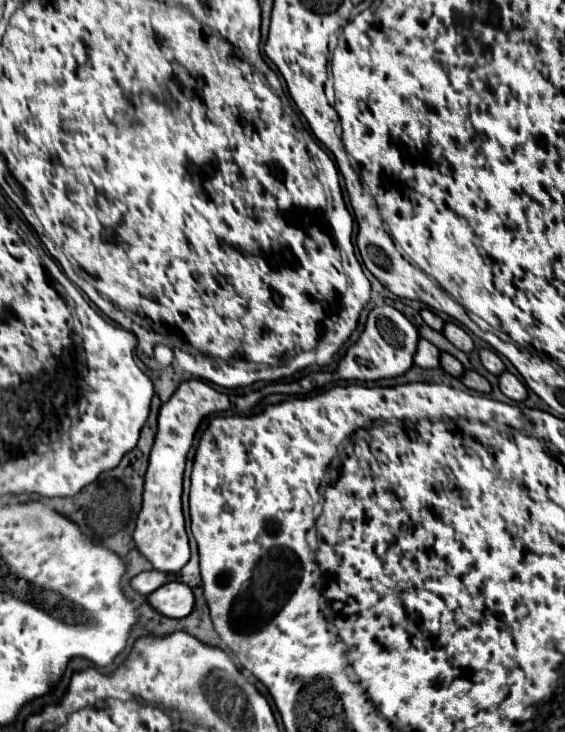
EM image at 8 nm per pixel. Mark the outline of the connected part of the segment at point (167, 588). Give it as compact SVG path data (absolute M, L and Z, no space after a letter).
M169 582L149 594L151 606L167 618L185 618L195 606L193 590L183 582Z

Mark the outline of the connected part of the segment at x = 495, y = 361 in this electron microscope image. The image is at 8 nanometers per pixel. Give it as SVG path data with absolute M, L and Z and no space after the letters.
M481 348L479 350L479 358L481 358L481 364L495 376L499 376L503 370L505 370L505 364L501 362L501 358L493 352L493 350L487 350L487 348Z

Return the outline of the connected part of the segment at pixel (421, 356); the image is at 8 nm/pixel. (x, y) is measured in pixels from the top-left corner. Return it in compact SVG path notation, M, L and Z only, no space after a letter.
M419 340L417 354L415 354L415 364L419 368L439 368L439 348L435 348L429 340Z

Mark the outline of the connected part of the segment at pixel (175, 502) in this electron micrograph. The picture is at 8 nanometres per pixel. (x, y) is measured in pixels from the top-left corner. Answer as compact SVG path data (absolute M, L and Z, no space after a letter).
M303 378L300 381L294 381L292 383L275 382L275 383L266 385L264 388L262 388L260 390L250 391L246 394L233 395L233 396L231 396L231 394L229 394L229 396L227 396L227 394L223 394L223 392L217 392L217 390L215 390L215 388L211 388L211 386L209 386L209 384L205 384L205 382L201 382L201 380L187 380L187 382L181 382L181 386L179 386L179 388L177 388L177 392L175 392L175 394L173 394L173 396L171 396L171 400L169 400L169 402L165 402L165 404L163 404L163 406L161 406L161 410L159 410L159 418L157 418L157 422L159 422L159 428L157 428L157 436L155 436L155 442L153 442L153 450L151 450L151 456L149 456L149 468L147 468L147 472L145 472L145 488L143 488L143 506L141 506L141 512L139 512L139 518L137 518L137 528L135 528L135 534L133 534L133 540L135 540L135 544L137 544L137 548L139 548L139 552L141 552L141 554L143 554L143 556L145 556L145 558L147 558L147 560L151 560L151 564L153 564L153 568L157 568L157 570L161 570L161 572L179 572L179 570L181 570L181 568L183 568L183 566L185 566L185 564L187 564L187 562L189 562L189 540L187 540L187 532L185 532L185 520L183 520L183 512L181 512L181 486L183 486L183 470L185 470L185 460L187 460L187 452L189 452L189 448L191 448L191 444L193 444L193 436L195 436L195 432L197 432L197 428L199 428L199 424L201 424L201 420L203 420L203 418L205 418L205 416L209 416L209 414L215 414L215 412L223 412L223 410L231 410L231 408L233 408L233 412L246 412L246 411L252 409L253 407L257 406L260 403L261 398L265 398L267 395L270 395L270 394L277 394L277 393L298 394L298 393L300 393L300 395L301 395L305 390L308 390L308 388L309 388L309 383L302 384L301 383L302 380L310 380L310 378L308 378L308 379Z

